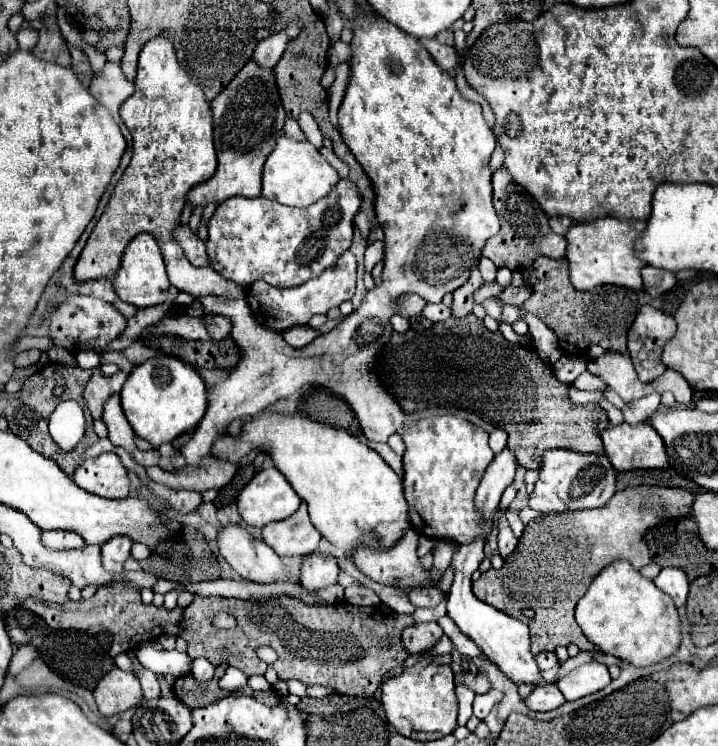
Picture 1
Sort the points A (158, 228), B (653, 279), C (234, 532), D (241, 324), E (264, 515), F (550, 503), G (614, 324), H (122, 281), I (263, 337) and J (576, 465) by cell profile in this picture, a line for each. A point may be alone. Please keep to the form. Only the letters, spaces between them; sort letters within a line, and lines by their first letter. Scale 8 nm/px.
A
B
C
D I
E
F J
G
H

